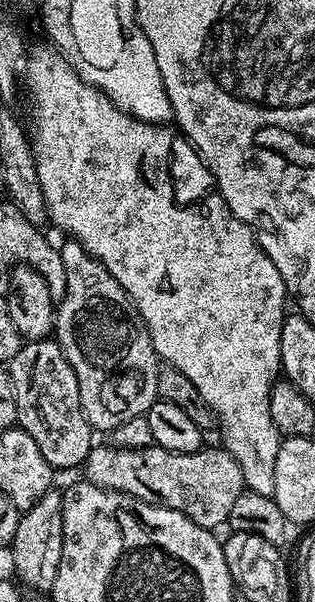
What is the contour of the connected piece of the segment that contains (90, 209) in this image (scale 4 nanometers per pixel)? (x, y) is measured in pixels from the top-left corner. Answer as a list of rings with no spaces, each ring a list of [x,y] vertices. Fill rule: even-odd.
[[[53,47],[29,49],[26,58],[26,70],[24,73],[24,92],[30,95],[30,108],[34,111],[34,134],[32,130],[32,147],[34,161],[36,162],[36,174],[40,178],[40,190],[44,192],[46,203],[46,215],[49,223],[55,224],[69,239],[80,242],[84,250],[88,250],[90,256],[94,256],[106,269],[120,282],[128,295],[134,308],[142,316],[146,323],[146,329],[150,332],[154,353],[159,361],[165,362],[169,367],[180,370],[196,390],[200,390],[200,398],[204,398],[206,405],[216,417],[217,427],[222,427],[223,440],[220,441],[224,451],[233,458],[240,466],[242,483],[249,491],[265,496],[273,496],[276,490],[276,454],[280,443],[278,427],[272,422],[270,410],[270,391],[274,381],[279,379],[282,372],[282,359],[280,358],[280,330],[282,321],[288,315],[288,293],[284,278],[280,278],[280,270],[272,266],[272,258],[264,254],[258,247],[254,238],[254,232],[240,218],[228,210],[224,198],[217,194],[206,196],[197,206],[183,207],[175,203],[173,198],[173,182],[170,178],[170,140],[162,137],[161,131],[156,130],[155,125],[148,124],[144,120],[138,120],[135,116],[129,116],[124,110],[120,110],[98,88],[94,88],[84,78],[80,78],[74,67],[66,61],[66,57],[59,54]]]

